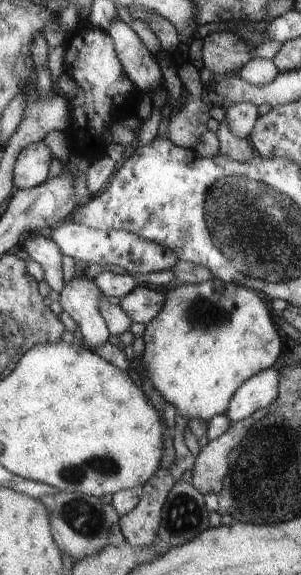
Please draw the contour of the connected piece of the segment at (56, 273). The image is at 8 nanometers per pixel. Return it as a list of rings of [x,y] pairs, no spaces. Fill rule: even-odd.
[[[31,234],[24,240],[21,249],[23,255],[41,264],[53,296],[58,296],[64,287],[60,246],[45,234]]]

